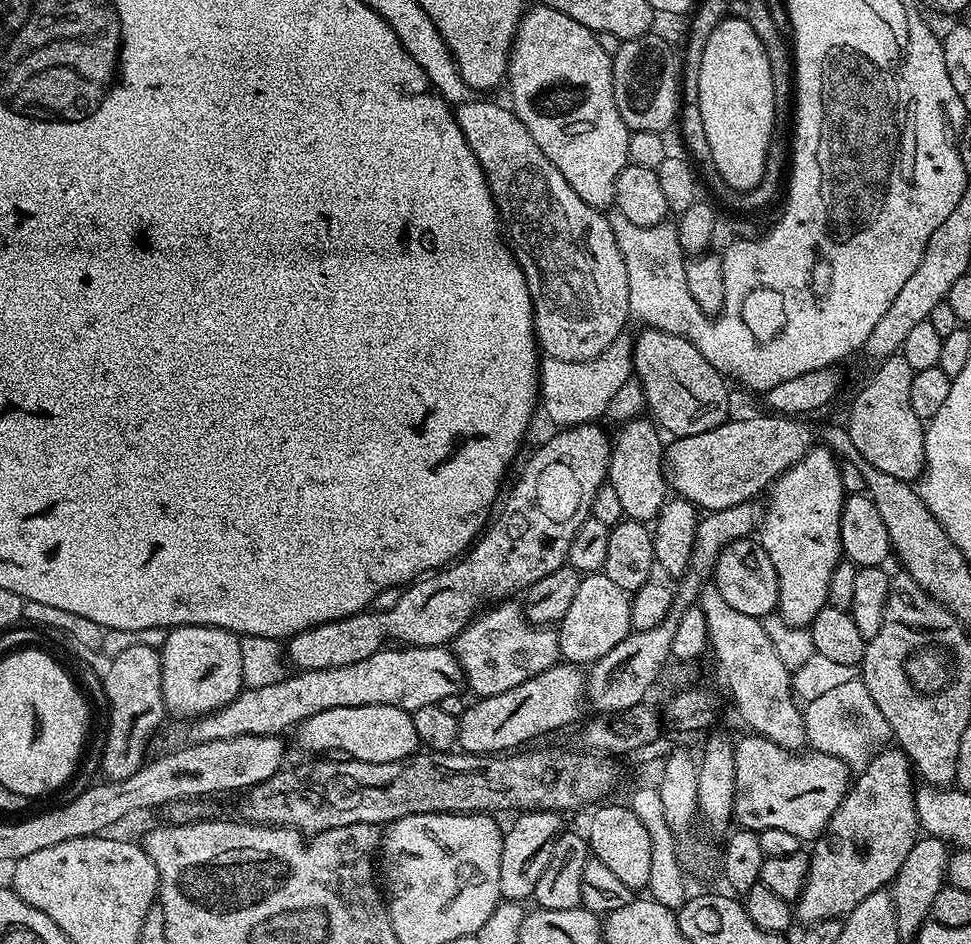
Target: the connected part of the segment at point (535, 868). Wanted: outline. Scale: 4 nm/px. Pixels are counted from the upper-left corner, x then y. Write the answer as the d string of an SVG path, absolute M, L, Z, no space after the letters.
M522 812L513 820L516 821L504 832L498 886L505 901L528 902L532 900L534 886L538 886L538 878L542 878L542 870L550 862L557 835L565 831L565 817L559 812Z

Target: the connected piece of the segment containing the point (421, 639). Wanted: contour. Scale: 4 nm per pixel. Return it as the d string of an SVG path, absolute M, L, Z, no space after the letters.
M593 422L553 431L553 436L541 448L533 450L532 457L525 462L524 469L516 480L516 485L509 490L508 497L507 492L503 497L504 505L502 500L494 519L485 527L467 555L447 565L443 570L407 585L399 593L401 596L389 606L388 612L355 612L352 616L343 616L341 620L331 620L288 637L286 656L288 652L293 669L309 672L350 666L354 662L362 662L362 658L370 658L370 654L379 652L388 641L413 648L451 645L451 640L455 641L460 631L472 623L489 602L515 597L515 592L523 593L531 588L534 582L538 582L538 578L546 578L546 574L554 574L554 570L565 567L570 542L574 534L578 534L578 526L582 526L582 522L591 517L594 494L598 494L598 490L608 479L608 463L612 457L613 441L599 428L600 426L599 423Z

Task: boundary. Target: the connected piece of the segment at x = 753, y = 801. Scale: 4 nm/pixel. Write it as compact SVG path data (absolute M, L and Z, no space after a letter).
M747 735L734 744L735 823L758 833L771 828L787 830L801 842L814 839L820 831L823 833L850 791L848 764L813 750L793 754L765 736Z

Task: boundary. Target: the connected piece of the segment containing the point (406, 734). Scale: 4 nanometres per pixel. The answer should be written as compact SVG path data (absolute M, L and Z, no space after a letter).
M338 706L334 710L322 710L322 714L314 714L310 718L306 718L294 729L296 735L296 744L304 752L312 752L308 754L343 754L345 757L361 760L362 762L398 762L405 760L406 757L413 755L417 751L420 739L414 730L414 722L412 721L412 713L404 712L398 706Z

